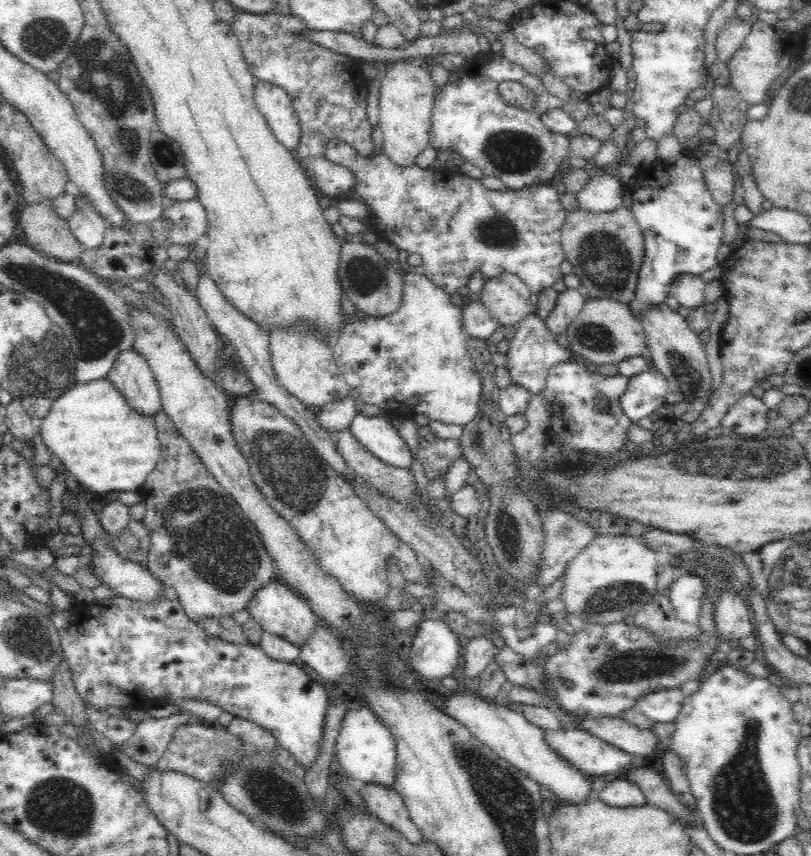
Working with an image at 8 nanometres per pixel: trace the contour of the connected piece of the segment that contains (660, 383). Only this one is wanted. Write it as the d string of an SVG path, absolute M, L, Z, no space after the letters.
M649 366L649 370L628 378L628 386L624 394L620 394L620 409L632 423L650 416L662 408L668 392L664 376L656 369Z

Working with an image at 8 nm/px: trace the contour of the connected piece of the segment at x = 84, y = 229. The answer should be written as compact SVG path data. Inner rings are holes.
M76 196L77 211L67 220L68 226L83 250L97 249L103 243L107 223L84 197Z

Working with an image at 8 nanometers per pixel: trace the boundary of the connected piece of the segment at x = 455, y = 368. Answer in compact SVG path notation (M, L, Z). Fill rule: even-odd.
M418 273L403 276L403 298L400 309L392 315L351 320L334 342L334 359L340 375L359 394L361 404L371 404L387 412L391 419L424 414L430 421L446 425L467 426L478 414L482 381L468 353L468 335L464 333L462 309L450 302L445 291Z

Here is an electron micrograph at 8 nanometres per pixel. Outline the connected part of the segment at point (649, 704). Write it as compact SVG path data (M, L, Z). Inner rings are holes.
M680 687L642 694L634 706L654 722L672 722L680 712L684 694Z

